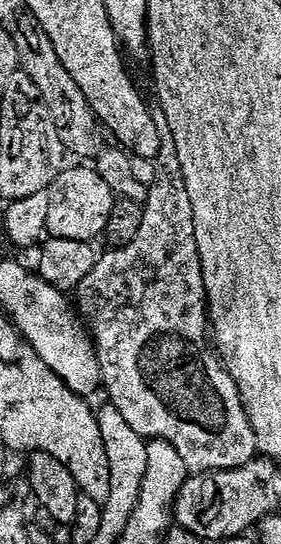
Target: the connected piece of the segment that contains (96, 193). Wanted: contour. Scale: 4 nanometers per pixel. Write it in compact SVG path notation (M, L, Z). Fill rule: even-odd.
M89 165L67 167L48 190L51 206L47 212L47 232L52 238L63 241L93 243L105 235L111 221L115 196L107 181ZM73 167L73 168L72 168Z

